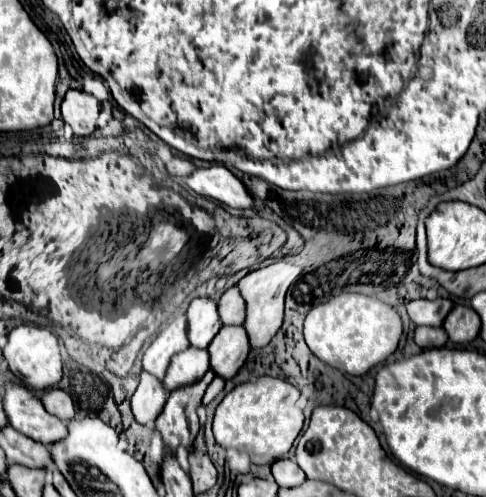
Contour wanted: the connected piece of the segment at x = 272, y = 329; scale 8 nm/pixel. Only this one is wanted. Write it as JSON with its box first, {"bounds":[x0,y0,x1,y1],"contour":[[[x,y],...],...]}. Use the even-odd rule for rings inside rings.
{"bounds":[236,261,302,349],"contour":[[[274,261],[274,263],[266,265],[266,267],[250,271],[248,275],[244,275],[236,283],[240,295],[244,297],[244,305],[246,305],[246,319],[244,319],[242,325],[244,325],[246,333],[248,333],[250,349],[262,349],[278,333],[278,329],[282,325],[282,317],[284,317],[286,291],[300,277],[300,273],[302,273],[302,267],[298,267],[294,263]]]}

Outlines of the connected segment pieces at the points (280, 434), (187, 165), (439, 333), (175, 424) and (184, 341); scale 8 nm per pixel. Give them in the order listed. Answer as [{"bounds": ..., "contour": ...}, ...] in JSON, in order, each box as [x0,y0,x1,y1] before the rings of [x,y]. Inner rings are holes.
[{"bounds":[214,377,304,480],"contour":[[[258,377],[256,381],[234,387],[216,407],[214,439],[226,450],[231,480],[249,472],[251,465],[268,465],[286,457],[304,425],[304,413],[298,405],[300,391],[284,379]]]},{"bounds":[166,157,196,177],"contour":[[[174,157],[172,161],[166,163],[166,169],[170,175],[174,177],[188,177],[188,173],[192,173],[196,167],[190,159],[184,159],[184,157]]]},{"bounds":[414,327,448,349],"contour":[[[416,327],[414,329],[414,341],[422,349],[430,347],[444,347],[448,341],[448,335],[442,327]]]},{"bounds":[156,371,214,453],"contour":[[[208,371],[196,385],[188,385],[186,389],[170,393],[164,411],[156,419],[156,431],[162,435],[164,449],[168,453],[176,453],[180,445],[186,447],[188,453],[192,453],[192,441],[196,439],[200,429],[196,409],[202,405],[202,397],[212,379],[214,373]]]},{"bounds":[142,315,188,379],"contour":[[[186,315],[176,317],[172,323],[168,323],[158,337],[152,341],[152,345],[146,349],[142,357],[144,371],[152,373],[154,377],[164,379],[164,373],[170,365],[170,357],[176,353],[188,349],[188,337],[186,337]]]}]

